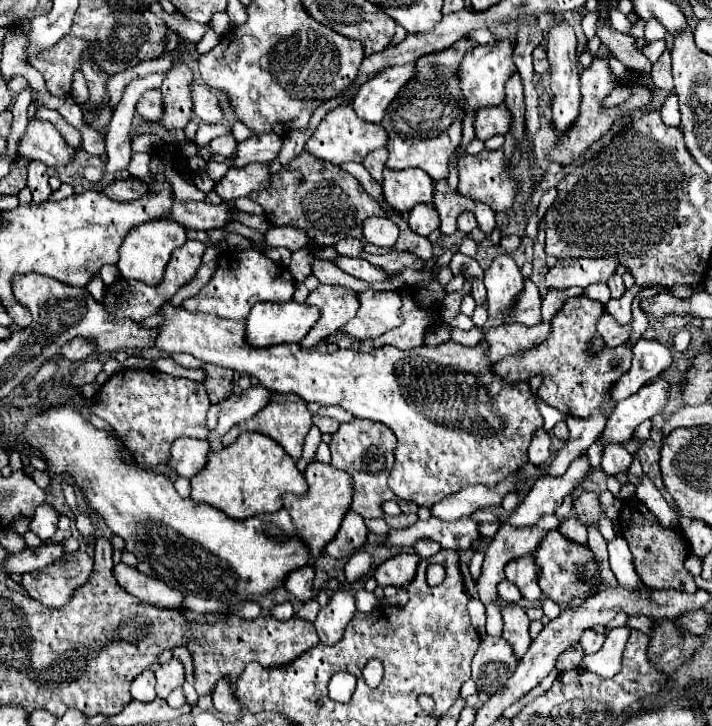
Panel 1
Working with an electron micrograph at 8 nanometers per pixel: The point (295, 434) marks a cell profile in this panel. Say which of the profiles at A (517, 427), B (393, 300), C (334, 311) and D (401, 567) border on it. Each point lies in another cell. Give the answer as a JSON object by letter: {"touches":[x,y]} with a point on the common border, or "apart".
{"A":{"touches":[291,393]},"B":"apart","C":"apart","D":"apart"}

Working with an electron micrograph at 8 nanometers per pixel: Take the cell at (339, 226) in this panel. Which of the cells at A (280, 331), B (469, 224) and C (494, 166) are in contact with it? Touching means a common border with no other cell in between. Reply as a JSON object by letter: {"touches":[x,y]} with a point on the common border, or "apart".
{"A":"apart","B":"apart","C":"apart"}

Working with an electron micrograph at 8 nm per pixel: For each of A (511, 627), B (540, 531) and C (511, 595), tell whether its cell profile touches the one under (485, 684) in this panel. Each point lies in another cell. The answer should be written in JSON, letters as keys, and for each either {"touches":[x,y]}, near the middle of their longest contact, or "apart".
{"A":{"touches":[511,646]},"B":{"touches":[493,636]},"C":"apart"}

